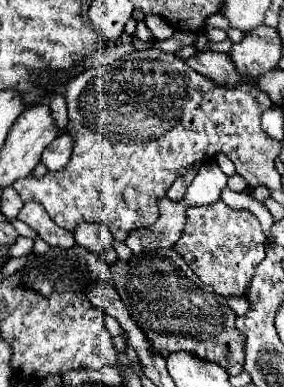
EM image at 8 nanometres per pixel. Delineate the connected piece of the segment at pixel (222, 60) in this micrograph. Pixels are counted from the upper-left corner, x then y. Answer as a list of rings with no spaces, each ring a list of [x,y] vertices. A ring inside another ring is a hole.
[[[198,52],[194,58],[186,60],[190,68],[194,68],[198,74],[204,74],[204,78],[212,78],[216,86],[238,86],[242,82],[240,74],[236,74],[236,68],[232,66],[230,54],[220,52]]]

